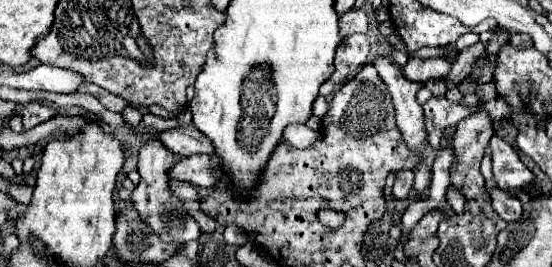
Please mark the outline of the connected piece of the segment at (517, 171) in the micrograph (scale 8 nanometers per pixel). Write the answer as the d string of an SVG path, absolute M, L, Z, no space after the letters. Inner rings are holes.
M492 137L492 157L494 157L494 181L500 189L528 187L534 173L520 161L518 153L500 137Z

